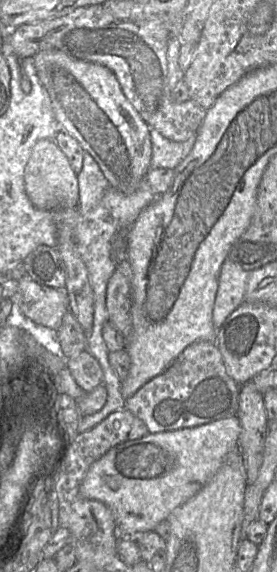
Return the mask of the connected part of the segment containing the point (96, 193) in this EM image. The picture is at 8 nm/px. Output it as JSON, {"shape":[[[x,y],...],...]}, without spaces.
{"shape":[[[84,149],[82,156],[82,167],[76,174],[79,194],[78,210],[88,212],[101,200],[109,184],[97,162]]]}

